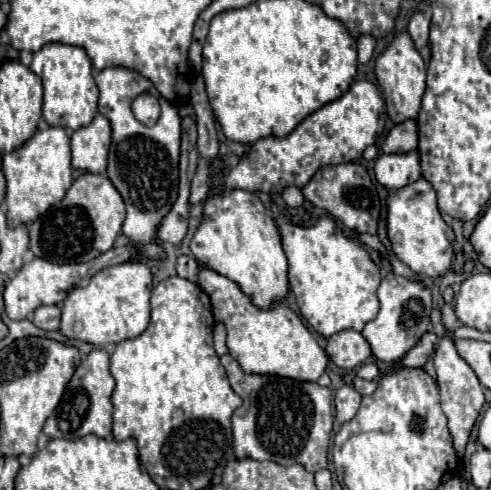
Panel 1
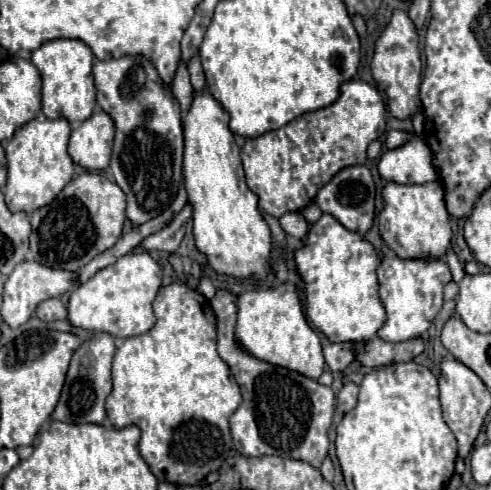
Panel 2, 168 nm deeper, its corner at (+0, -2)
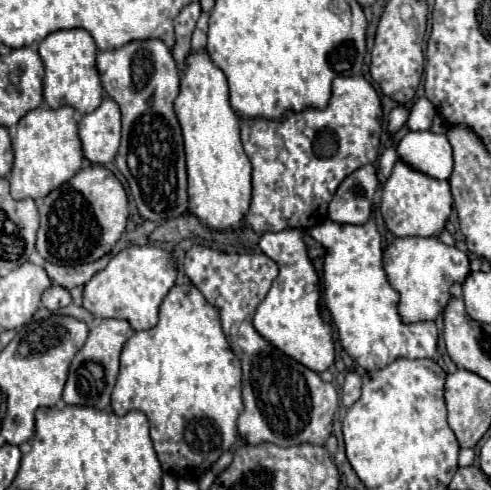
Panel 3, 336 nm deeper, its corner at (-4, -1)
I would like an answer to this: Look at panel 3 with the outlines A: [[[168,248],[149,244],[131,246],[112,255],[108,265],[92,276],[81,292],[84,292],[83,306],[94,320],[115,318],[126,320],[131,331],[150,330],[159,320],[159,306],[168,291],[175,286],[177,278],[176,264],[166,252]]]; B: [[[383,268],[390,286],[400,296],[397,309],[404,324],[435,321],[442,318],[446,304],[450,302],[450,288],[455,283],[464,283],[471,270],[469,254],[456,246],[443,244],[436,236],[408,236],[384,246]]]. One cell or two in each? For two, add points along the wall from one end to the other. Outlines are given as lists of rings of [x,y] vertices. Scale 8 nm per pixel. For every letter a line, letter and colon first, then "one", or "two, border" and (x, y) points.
A: one
B: one

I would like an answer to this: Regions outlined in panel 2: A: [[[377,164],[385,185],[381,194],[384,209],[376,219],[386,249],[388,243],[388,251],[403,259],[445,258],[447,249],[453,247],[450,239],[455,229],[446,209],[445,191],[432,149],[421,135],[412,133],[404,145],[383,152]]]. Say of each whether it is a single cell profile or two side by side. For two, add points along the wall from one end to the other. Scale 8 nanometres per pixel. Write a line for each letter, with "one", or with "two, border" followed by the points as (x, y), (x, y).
A: two, border (439, 180), (410, 184), (394, 180), (385, 182)

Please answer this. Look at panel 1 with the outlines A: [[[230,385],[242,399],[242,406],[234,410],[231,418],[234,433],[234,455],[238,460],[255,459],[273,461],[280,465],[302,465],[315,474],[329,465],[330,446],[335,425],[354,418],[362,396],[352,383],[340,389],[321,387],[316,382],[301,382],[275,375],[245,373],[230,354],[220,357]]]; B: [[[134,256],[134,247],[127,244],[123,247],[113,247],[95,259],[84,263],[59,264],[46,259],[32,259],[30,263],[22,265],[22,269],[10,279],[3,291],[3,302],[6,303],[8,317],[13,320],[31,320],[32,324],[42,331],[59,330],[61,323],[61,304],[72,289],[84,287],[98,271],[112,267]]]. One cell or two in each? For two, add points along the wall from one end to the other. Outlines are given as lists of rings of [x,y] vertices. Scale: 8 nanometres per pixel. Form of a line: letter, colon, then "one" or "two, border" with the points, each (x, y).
A: two, border (334, 389), (332, 396), (334, 421)
B: two, border (59, 307), (56, 304), (41, 305), (31, 315), (30, 319)

